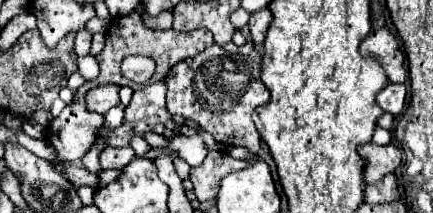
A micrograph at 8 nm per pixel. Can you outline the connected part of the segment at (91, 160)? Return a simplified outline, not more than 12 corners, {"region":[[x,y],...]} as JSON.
{"region":[[100,147],[92,149],[82,157],[82,163],[90,173],[100,173],[98,163]]}

